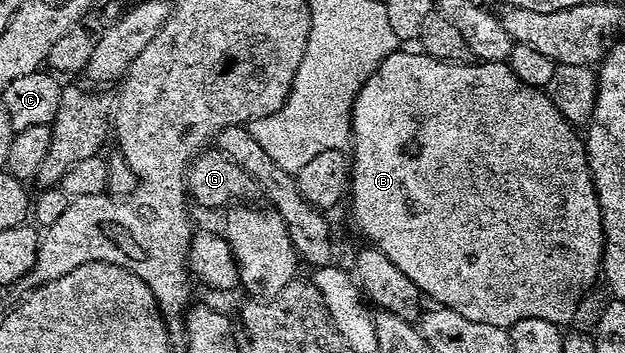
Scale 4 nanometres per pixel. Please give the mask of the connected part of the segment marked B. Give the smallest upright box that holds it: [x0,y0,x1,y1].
[348,49,606,329]

